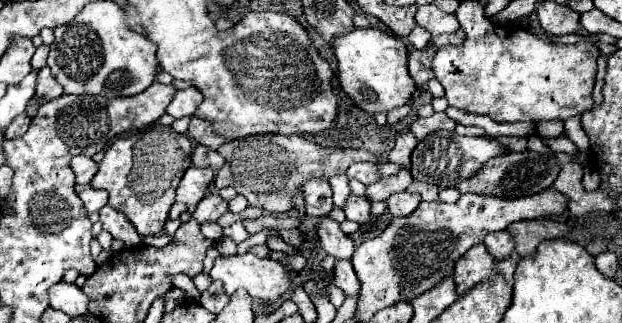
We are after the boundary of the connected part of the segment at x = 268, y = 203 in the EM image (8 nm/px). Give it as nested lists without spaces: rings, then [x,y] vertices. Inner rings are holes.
[[[249,136],[241,140],[225,142],[219,148],[219,154],[227,160],[227,164],[217,172],[215,186],[225,188],[233,186],[239,194],[247,198],[251,206],[261,206],[271,214],[291,212],[293,196],[309,178],[333,178],[335,174],[345,174],[345,170],[353,162],[375,160],[375,156],[367,150],[341,150],[341,148],[325,148],[307,140],[303,136]]]

